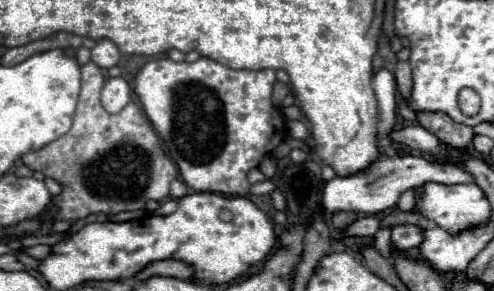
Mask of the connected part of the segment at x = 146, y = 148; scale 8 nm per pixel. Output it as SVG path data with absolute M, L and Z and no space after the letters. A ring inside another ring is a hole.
M89 61L87 65L81 67L81 75L83 75L81 95L79 95L71 131L67 135L55 139L53 143L45 145L43 149L23 155L23 163L29 169L41 171L45 177L53 177L57 183L61 183L61 193L53 197L53 205L59 209L57 219L71 219L71 223L75 223L77 219L85 219L93 213L115 215L121 211L143 209L149 199L153 199L153 201L167 199L169 185L173 179L177 179L177 167L163 153L157 131L153 129L153 125L145 117L145 113L135 103L129 103L117 115L107 113L99 101L99 93L103 87L103 71L93 61Z

